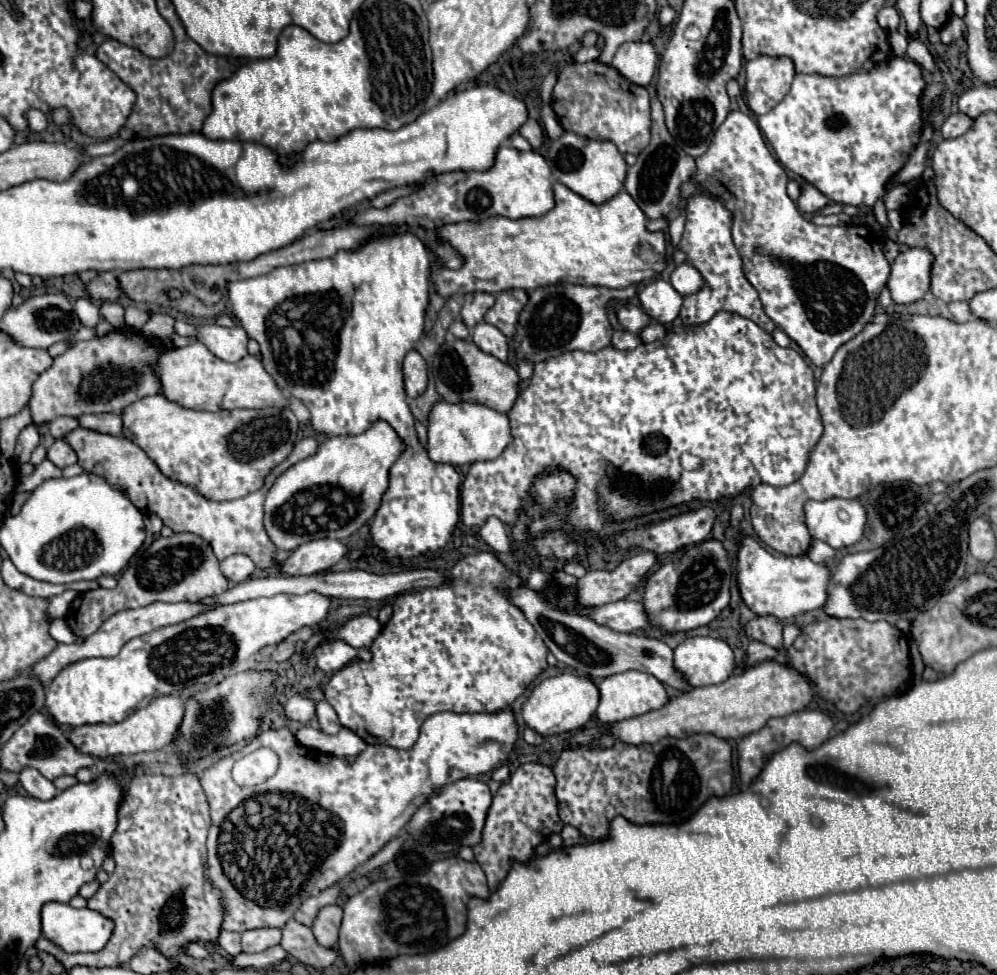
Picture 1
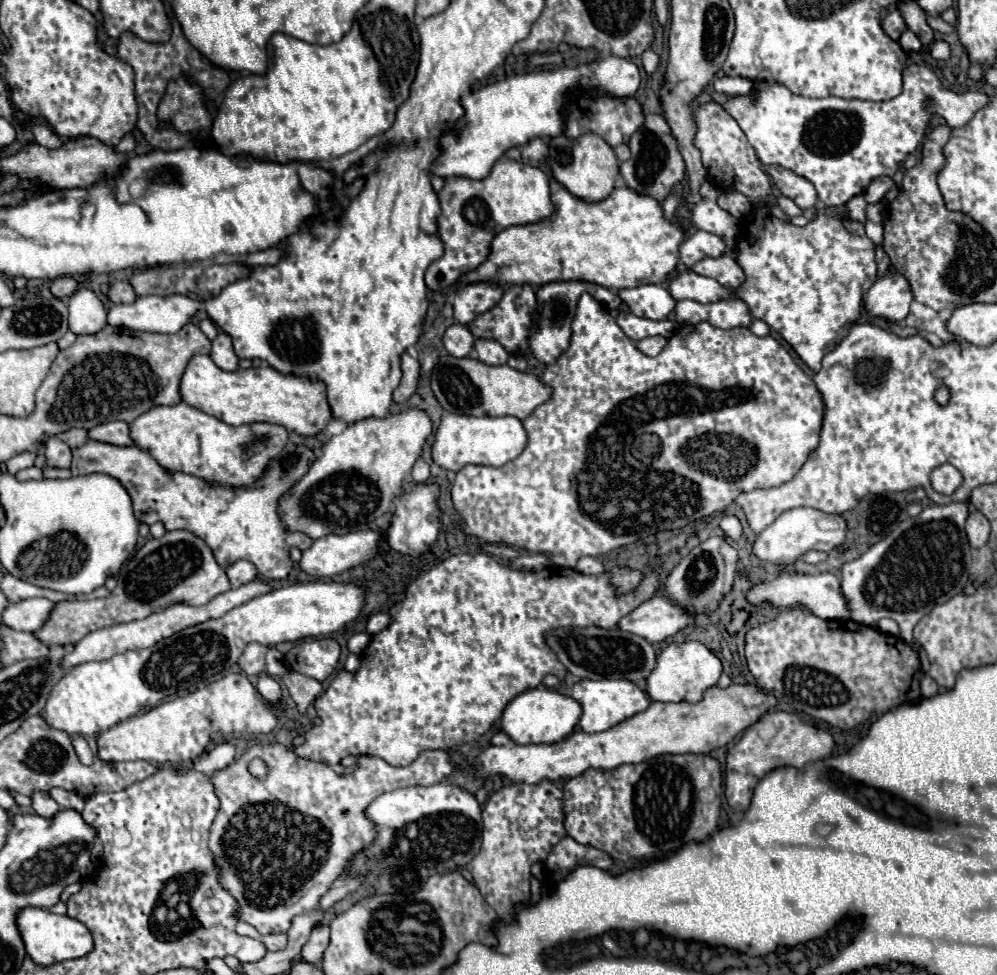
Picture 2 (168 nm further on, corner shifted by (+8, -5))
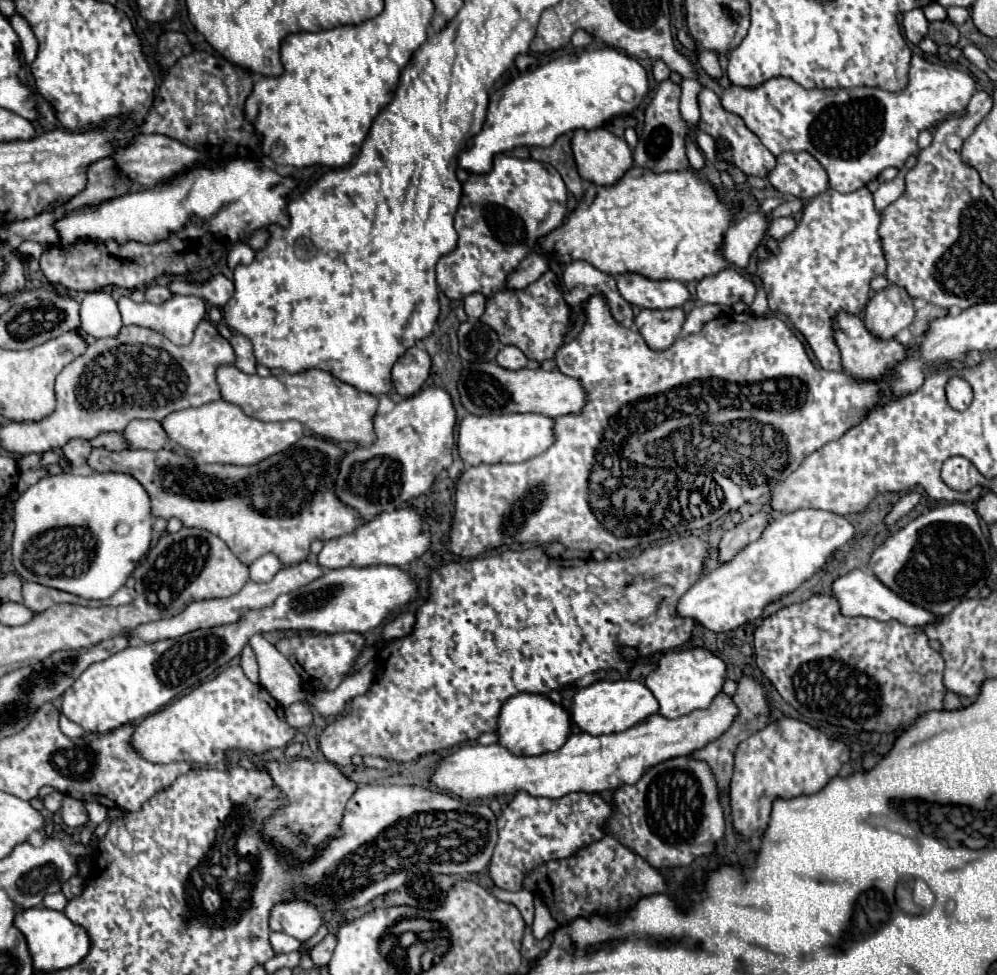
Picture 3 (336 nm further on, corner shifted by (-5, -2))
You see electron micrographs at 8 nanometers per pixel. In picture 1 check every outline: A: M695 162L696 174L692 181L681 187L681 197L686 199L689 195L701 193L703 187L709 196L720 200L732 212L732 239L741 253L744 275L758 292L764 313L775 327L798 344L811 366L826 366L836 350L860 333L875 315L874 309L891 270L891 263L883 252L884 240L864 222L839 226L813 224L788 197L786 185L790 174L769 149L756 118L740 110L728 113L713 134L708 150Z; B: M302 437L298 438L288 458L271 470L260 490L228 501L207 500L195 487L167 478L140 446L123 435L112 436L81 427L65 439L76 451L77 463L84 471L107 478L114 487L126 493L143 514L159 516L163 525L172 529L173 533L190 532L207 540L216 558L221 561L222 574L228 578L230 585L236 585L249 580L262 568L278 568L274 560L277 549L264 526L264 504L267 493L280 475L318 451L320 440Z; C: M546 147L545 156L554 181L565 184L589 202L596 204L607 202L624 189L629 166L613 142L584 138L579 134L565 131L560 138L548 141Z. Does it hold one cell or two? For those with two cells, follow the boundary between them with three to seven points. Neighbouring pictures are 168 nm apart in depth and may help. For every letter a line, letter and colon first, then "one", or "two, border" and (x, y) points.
A: one
B: two, border (221, 561), (233, 553), (244, 553), (258, 570)
C: one

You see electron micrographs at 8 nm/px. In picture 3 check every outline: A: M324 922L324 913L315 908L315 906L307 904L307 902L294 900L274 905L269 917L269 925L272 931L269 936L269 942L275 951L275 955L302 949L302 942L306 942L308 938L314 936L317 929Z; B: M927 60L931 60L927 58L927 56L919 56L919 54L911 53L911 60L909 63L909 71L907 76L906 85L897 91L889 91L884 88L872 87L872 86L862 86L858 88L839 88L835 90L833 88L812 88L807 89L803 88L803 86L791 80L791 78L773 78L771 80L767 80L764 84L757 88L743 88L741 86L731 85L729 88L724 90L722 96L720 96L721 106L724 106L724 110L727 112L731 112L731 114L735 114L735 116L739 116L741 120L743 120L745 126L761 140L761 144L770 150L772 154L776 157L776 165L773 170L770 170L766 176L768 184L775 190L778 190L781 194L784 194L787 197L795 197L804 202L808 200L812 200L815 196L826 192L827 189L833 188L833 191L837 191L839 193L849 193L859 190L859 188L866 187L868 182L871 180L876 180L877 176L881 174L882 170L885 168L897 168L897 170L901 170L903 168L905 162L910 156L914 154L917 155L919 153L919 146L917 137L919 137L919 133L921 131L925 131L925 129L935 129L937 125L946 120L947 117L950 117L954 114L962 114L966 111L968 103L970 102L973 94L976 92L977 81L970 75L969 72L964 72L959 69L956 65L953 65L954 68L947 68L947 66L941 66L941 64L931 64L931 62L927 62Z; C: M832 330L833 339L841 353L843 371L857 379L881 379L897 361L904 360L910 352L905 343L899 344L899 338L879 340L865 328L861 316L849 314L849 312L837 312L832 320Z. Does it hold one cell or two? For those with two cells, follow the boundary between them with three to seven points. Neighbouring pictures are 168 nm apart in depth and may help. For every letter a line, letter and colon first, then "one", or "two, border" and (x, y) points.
A: two, border (272, 931), (277, 930), (288, 933), (301, 943)
B: two, border (776, 157), (783, 151), (808, 151), (826, 172), (830, 186)
C: one

